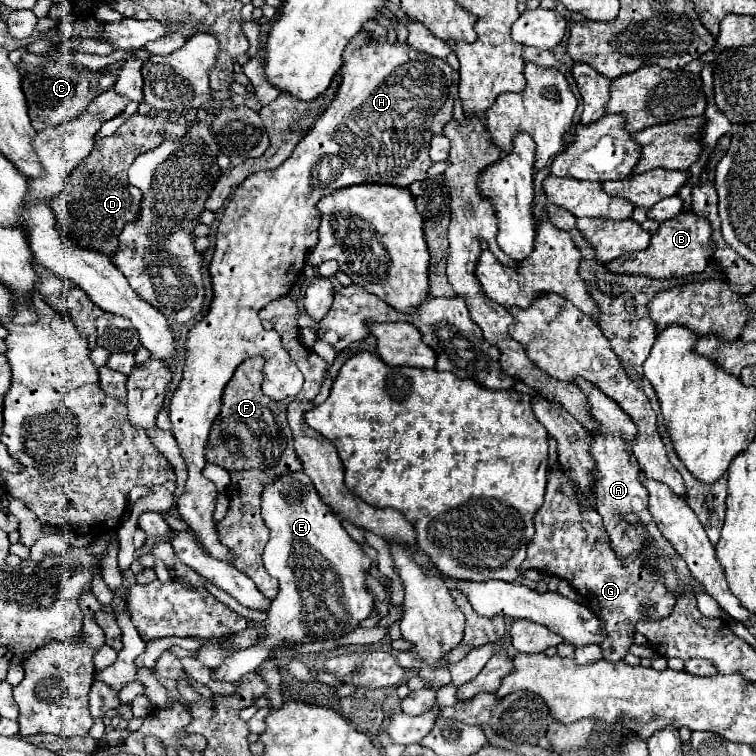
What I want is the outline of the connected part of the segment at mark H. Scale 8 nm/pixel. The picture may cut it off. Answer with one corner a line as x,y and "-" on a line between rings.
360,33
356,35
346,51
344,51
344,67
342,67
342,81
340,81
340,87
336,91
336,97
334,101
330,103
330,107
316,119
316,123
306,131
306,135
302,137
302,141
296,145
294,153
278,167
278,169
272,169
272,171
258,171
256,175
250,175
246,181
242,181
238,185
238,189
234,191
234,195
230,197
228,201
228,207
220,219
220,225
218,225
218,231
216,231
216,247
214,247
214,257
210,261
210,275
212,275
212,287
214,287
214,299
212,299
212,305
210,305
210,311
208,315
196,323
190,333
188,333
188,341
186,341
186,349
188,349
188,355
186,355
186,365
184,365
184,377
180,381
180,385
176,387
172,399
170,399
170,421
172,421
172,435
176,437
176,443
180,447
180,453
188,465
188,481
186,481
186,487
184,487
184,493
180,495
178,499
178,513
180,517
188,523
188,527
194,531
194,535
198,537
198,541
206,547
206,551
216,557
216,559
222,559
222,561
230,561
230,553
226,547
220,545
218,541
218,535
216,535
216,525
214,525
214,519
212,519
212,513
214,513
214,507
216,507
216,497
218,497
218,491
214,487
214,483
210,479
206,479
202,475
202,469
206,465
206,457
204,457
204,451
206,451
206,443
208,443
208,435
210,435
210,427
212,427
212,421
214,417
220,413
220,407
222,407
222,393
224,393
224,387
226,383
230,381
230,377
234,375
236,367
248,359
248,357
254,357
254,355
264,355
266,357
266,367
263,369
263,382
262,391
265,395
272,400
280,401
288,399
288,397
294,397
300,393
302,389
302,383
304,383
304,377
302,373
298,371
298,367
290,361
286,349
282,347
280,343
280,335
276,331
266,331
258,319
258,311
272,299
278,299
280,295
286,295
290,289
292,289
292,283
296,279
296,275
302,271
304,263
306,263
306,253
314,247
314,243
318,243
318,223
320,223
320,211
318,211
318,201
324,197
324,195
330,195
332,191
338,191
342,187
350,187
350,185
360,185
360,183
380,183
380,185
394,185
394,187
408,187
412,185
414,181
422,181
426,179
426,173
428,169
432,167
432,159
426,151
426,147
430,147
430,123
434,121
434,115
438,113
438,109
442,107
442,103
448,99
450,95
450,85
454,83
454,71
452,67
442,61
442,59
436,59
432,55
426,55
426,53
418,53
414,51
410,45
406,43
376,43
376,41
370,41
366,43
366,39
370,37
370,33

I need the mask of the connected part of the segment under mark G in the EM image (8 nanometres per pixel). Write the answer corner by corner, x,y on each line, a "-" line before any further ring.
560,469
550,471
548,473
548,487
546,487
546,497
544,497
544,505
538,509
538,513
534,515
534,527
536,527
536,535
534,539
528,543
528,557
522,563
522,571
526,569
536,569
542,571
546,575
554,573
560,579
566,579
584,599
588,599
588,603
592,605
590,609
598,615
598,619
602,621
604,629
608,631
608,639
600,645
604,651
604,659
606,661
620,661
630,645
634,643
634,625
638,623
638,619
662,619
666,615
670,615
670,611
674,609
676,601
672,595
668,595
666,587
658,581
656,575
652,575
644,563
638,563
638,559
628,559
626,563
616,559
616,553
610,547
610,537
606,535
606,529
602,525
602,517
596,515
594,507
584,507
586,501
582,499
582,495
578,495
578,489
574,489
570,485
570,481
564,477
564,473

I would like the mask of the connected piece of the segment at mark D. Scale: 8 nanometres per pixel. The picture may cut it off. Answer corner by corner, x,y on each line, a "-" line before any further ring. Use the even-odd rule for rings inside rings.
132,115
114,135
98,141
94,151
70,173
64,191
50,201
50,207
58,217
62,237
112,257
118,247
118,233
138,215
142,201
140,189
132,187
128,181
130,165
148,149
158,147
166,139
180,139
184,133
186,127
168,121
168,117
-
160,131
166,131
164,139
160,137

